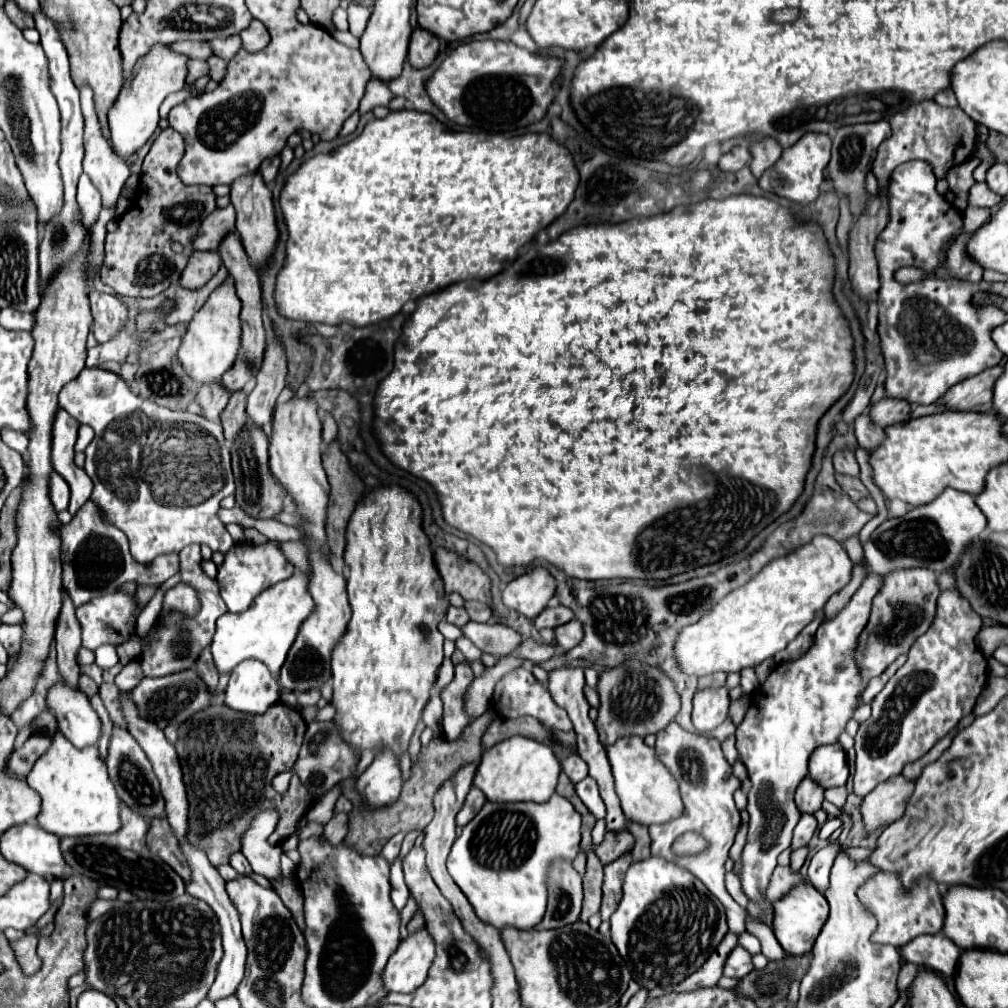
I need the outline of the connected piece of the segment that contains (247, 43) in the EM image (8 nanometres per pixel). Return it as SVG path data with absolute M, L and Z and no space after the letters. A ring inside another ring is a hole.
M252 20L250 26L240 34L242 38L242 46L248 50L248 52L258 52L262 48L268 46L270 42L270 34L266 30L266 26L260 22L260 20Z

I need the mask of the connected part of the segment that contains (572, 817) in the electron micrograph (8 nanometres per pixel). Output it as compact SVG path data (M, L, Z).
M554 794L548 802L486 802L482 810L462 828L448 856L448 872L460 890L474 906L480 920L502 928L506 924L520 930L530 930L542 920L548 900L548 872L556 860L574 862L580 852L580 828L582 820L574 806Z

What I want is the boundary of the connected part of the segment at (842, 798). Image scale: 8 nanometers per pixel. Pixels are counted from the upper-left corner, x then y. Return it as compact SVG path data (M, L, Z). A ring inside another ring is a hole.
M842 786L842 788L832 788L832 790L826 790L824 792L824 798L832 804L836 804L838 808L842 808L846 804L846 798L848 798L848 790Z

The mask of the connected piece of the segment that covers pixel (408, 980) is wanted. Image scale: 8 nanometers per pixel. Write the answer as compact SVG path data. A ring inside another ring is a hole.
M426 930L410 934L390 956L384 968L384 990L400 994L414 992L424 984L432 960L434 940L430 940L430 934Z

